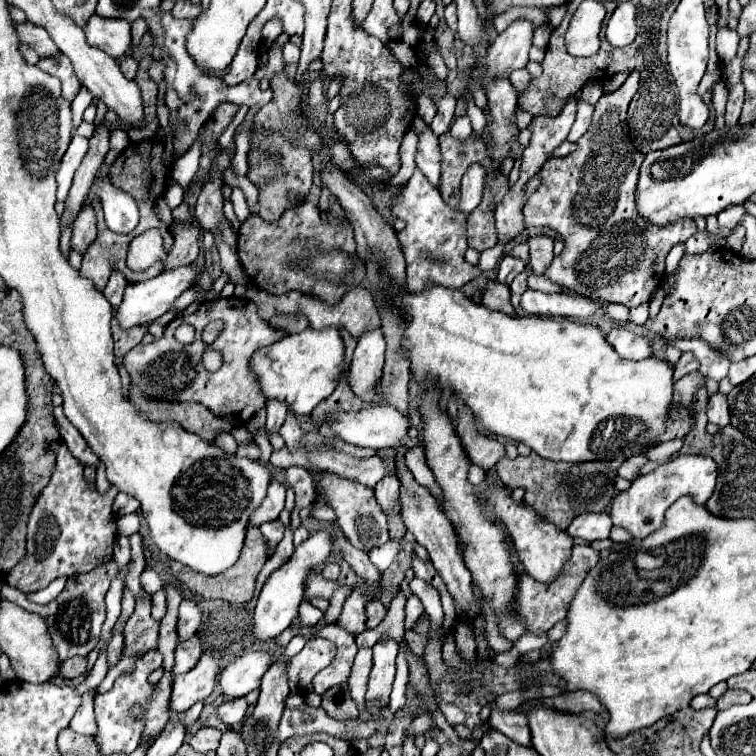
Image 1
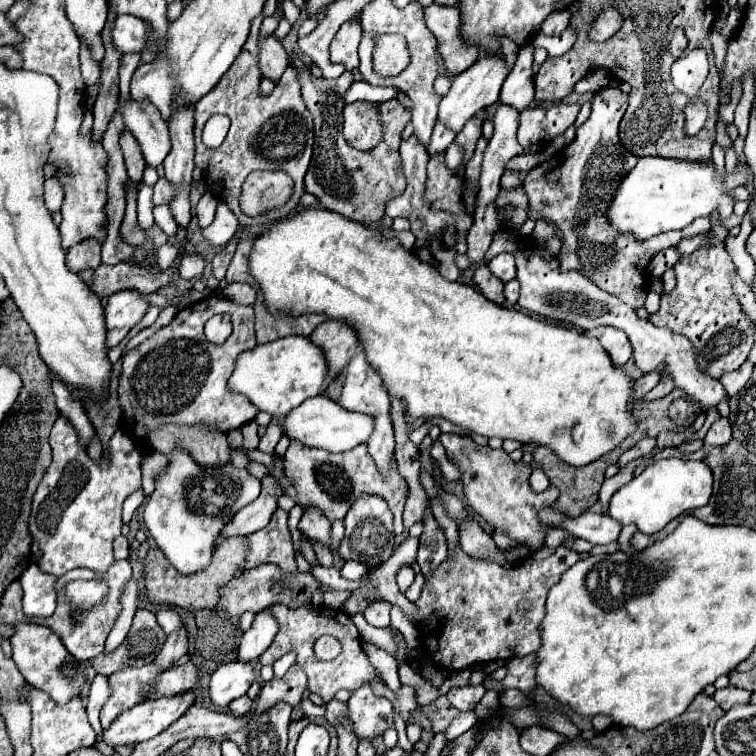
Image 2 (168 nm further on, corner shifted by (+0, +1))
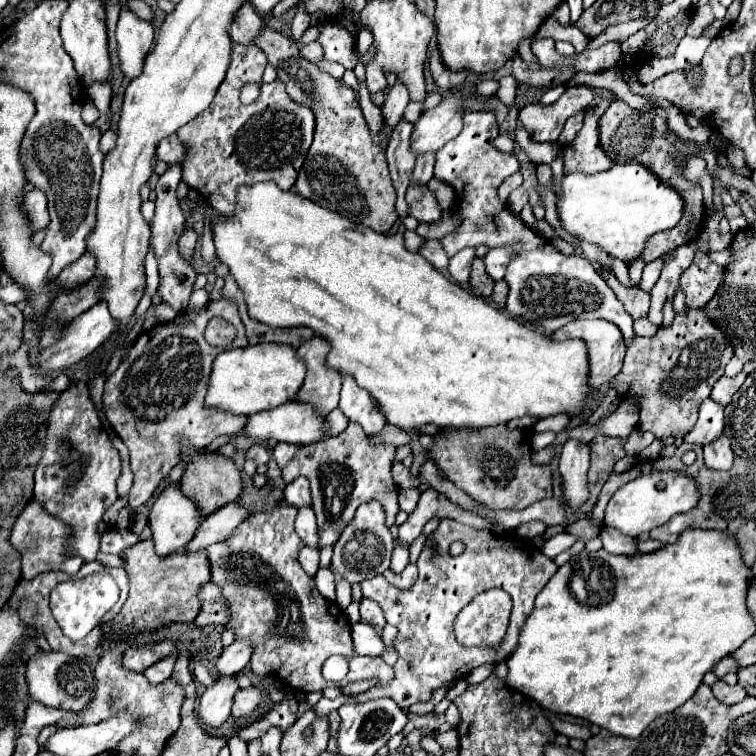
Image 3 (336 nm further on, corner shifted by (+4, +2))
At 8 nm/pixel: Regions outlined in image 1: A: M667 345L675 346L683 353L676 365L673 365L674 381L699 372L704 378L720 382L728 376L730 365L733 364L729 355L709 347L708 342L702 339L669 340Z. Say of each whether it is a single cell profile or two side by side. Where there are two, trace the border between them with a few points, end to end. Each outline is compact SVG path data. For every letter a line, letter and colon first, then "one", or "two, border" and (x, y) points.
A: two, border (683, 353), (688, 351), (696, 359), (699, 364), (698, 371)

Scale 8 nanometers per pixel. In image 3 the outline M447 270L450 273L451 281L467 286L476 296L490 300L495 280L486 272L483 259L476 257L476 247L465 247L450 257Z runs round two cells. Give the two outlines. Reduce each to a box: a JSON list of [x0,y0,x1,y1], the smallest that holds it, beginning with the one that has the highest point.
[[448,247,476,286],[467,258,495,300]]

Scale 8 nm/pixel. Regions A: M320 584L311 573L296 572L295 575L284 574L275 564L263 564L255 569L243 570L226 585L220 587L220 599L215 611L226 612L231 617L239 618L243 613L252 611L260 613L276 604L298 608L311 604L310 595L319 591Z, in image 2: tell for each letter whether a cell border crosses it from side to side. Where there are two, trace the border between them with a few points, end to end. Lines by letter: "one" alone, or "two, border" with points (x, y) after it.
A: one

